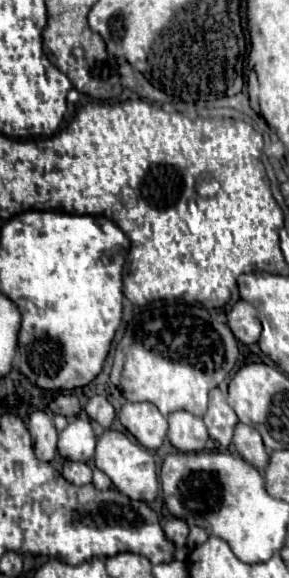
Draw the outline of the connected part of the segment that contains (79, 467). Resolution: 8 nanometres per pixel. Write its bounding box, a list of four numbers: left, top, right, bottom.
[63,460,91,486]

